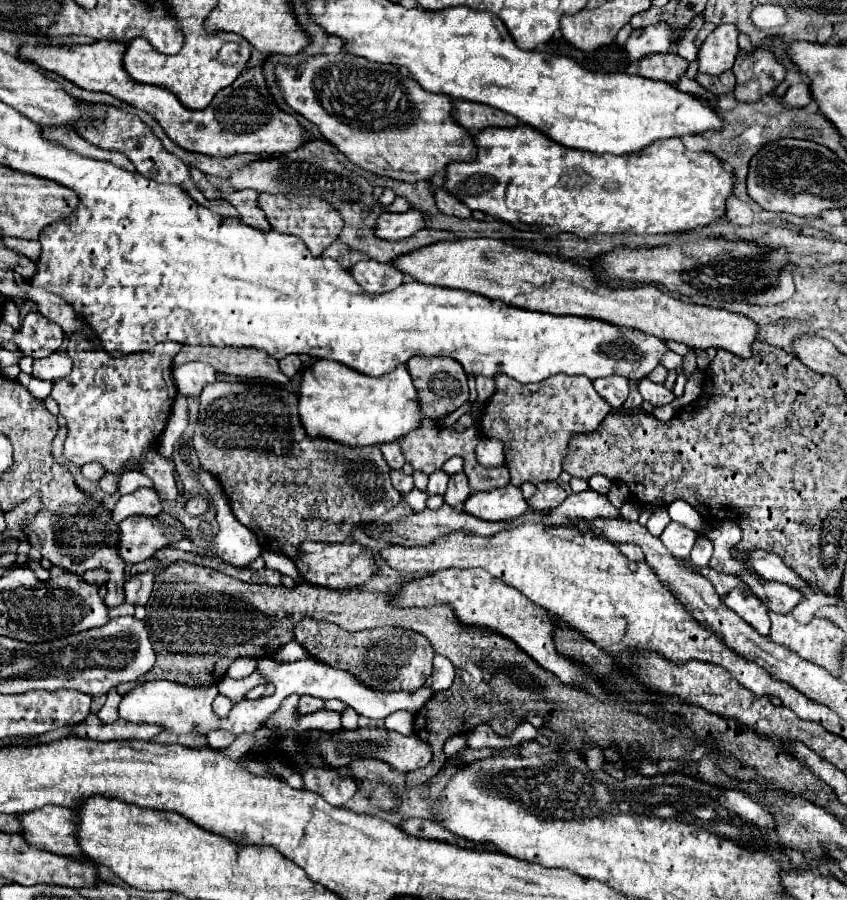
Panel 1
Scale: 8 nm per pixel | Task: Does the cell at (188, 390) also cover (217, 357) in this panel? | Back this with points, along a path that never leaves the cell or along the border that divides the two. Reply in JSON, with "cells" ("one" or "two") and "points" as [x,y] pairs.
{"cells":"two","points":[[174,367],[182,366],[183,364],[189,362],[201,361],[210,364],[210,367],[213,367],[214,371],[217,371],[218,373]]}

